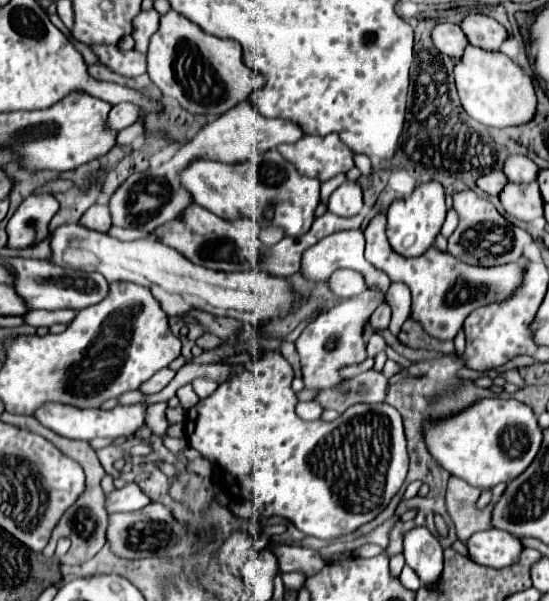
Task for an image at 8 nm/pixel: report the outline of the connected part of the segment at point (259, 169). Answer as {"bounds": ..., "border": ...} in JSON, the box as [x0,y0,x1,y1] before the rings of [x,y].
{"bounds":[181,149,319,235],"border":[[[277,149],[265,151],[255,159],[245,163],[227,165],[219,161],[193,161],[183,173],[181,183],[193,195],[193,201],[217,217],[225,217],[227,221],[235,221],[241,217],[249,217],[255,223],[263,223],[263,213],[267,207],[273,207],[275,223],[285,229],[287,235],[303,235],[313,225],[315,209],[319,205],[319,181],[311,177],[301,177],[297,167],[285,161]]]}

